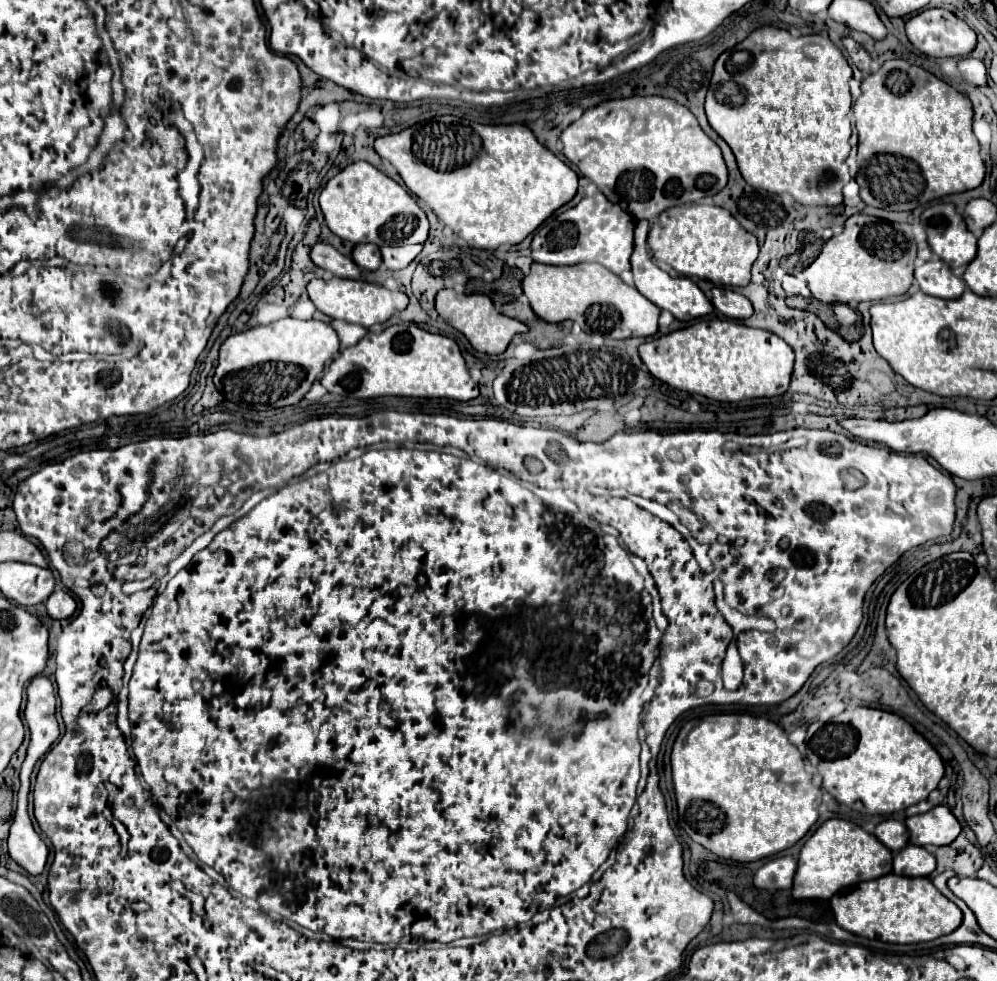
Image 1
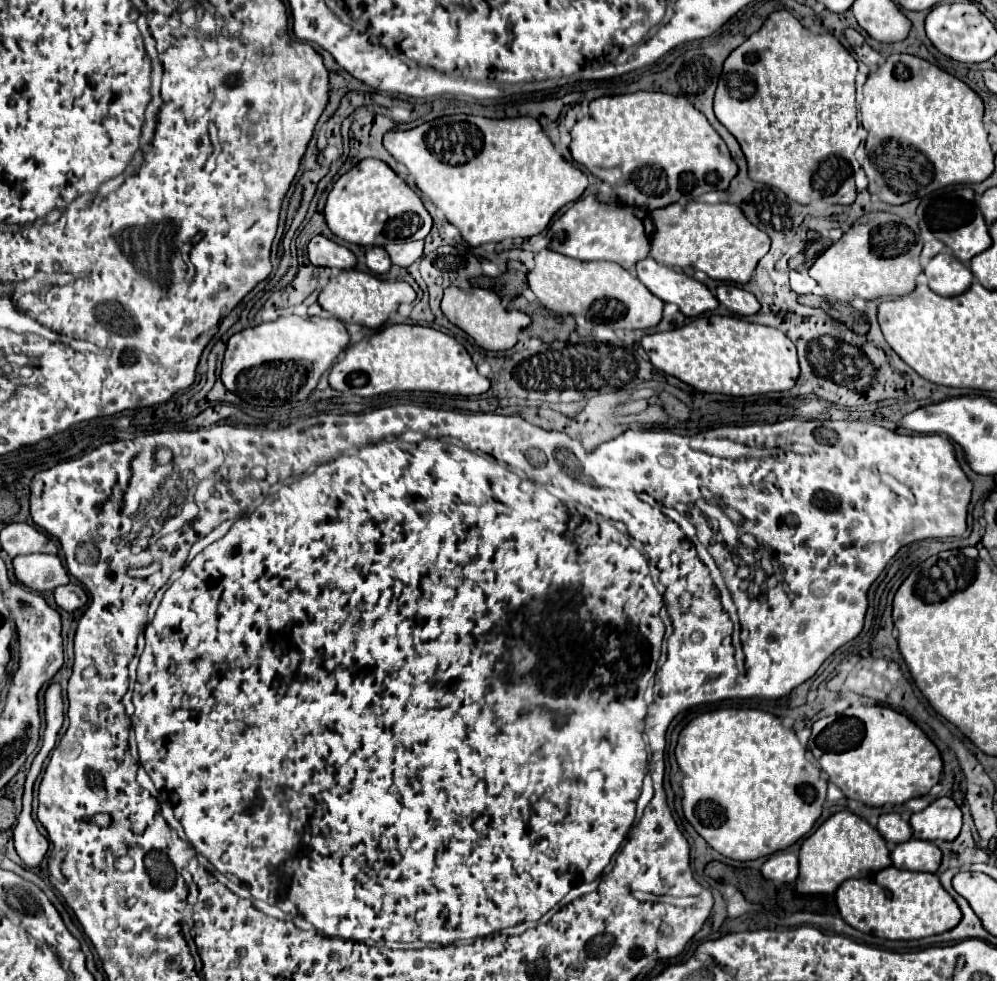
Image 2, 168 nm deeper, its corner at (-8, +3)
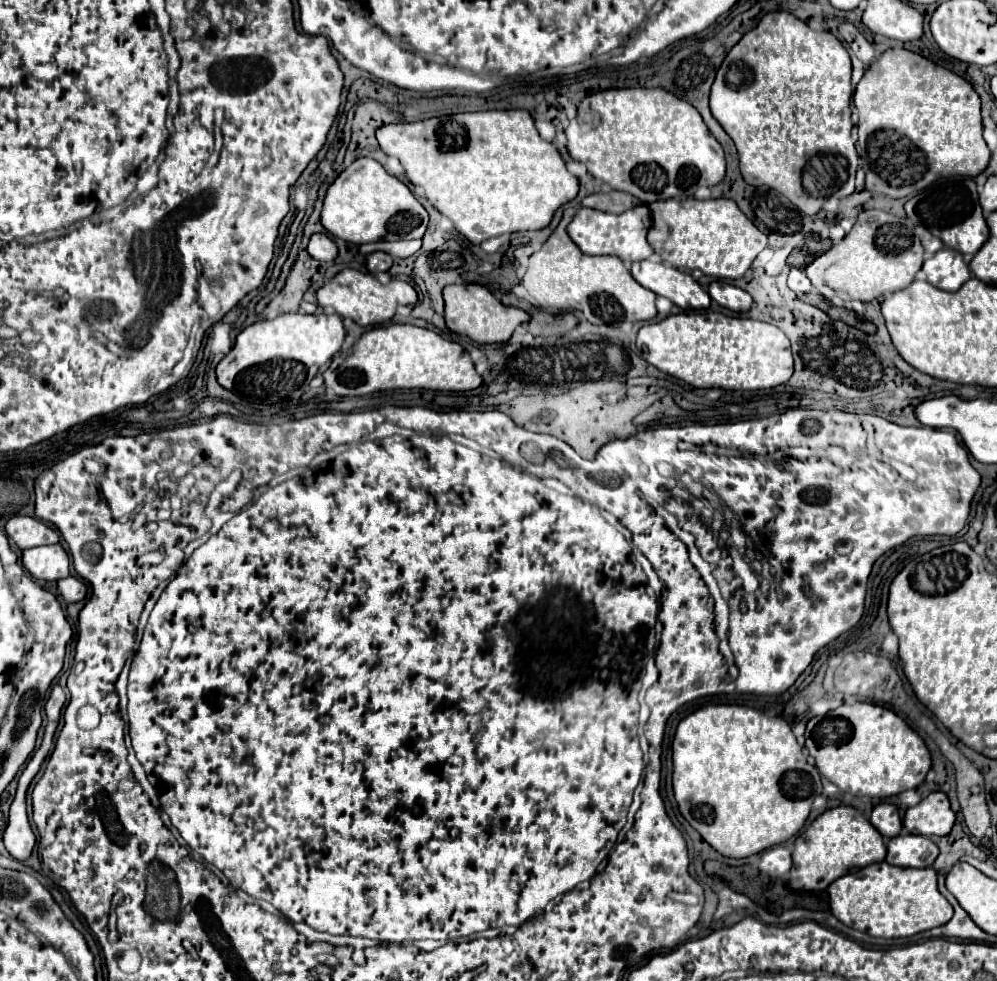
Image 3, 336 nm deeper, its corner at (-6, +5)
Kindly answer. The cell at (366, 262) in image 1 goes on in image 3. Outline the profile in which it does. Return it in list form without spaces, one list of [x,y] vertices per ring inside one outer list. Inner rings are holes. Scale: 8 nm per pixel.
[[[375,251],[371,255],[367,255],[367,269],[369,273],[379,273],[379,271],[387,271],[391,267],[391,257],[383,251]]]

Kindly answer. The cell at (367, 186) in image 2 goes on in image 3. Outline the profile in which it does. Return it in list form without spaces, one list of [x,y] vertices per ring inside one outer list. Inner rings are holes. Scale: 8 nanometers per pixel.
[[[357,159],[351,163],[327,189],[321,223],[323,227],[349,243],[373,243],[373,241],[399,241],[421,239],[427,229],[429,215],[425,207],[413,197],[409,187],[397,177],[389,175],[375,159]]]

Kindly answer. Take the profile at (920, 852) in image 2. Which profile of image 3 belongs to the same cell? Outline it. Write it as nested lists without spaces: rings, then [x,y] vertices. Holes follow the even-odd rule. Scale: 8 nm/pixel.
[[[897,835],[887,843],[887,863],[899,867],[931,867],[939,855],[937,845],[923,835]]]

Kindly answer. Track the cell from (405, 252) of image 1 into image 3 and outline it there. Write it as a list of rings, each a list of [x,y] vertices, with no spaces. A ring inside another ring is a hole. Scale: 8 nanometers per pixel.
[[[404,240],[399,241],[377,241],[377,243],[369,243],[369,245],[359,245],[359,253],[363,255],[369,255],[373,251],[385,251],[389,253],[391,257],[399,257],[399,259],[405,259],[405,257],[411,257],[413,253],[417,253],[421,249],[421,240]]]

